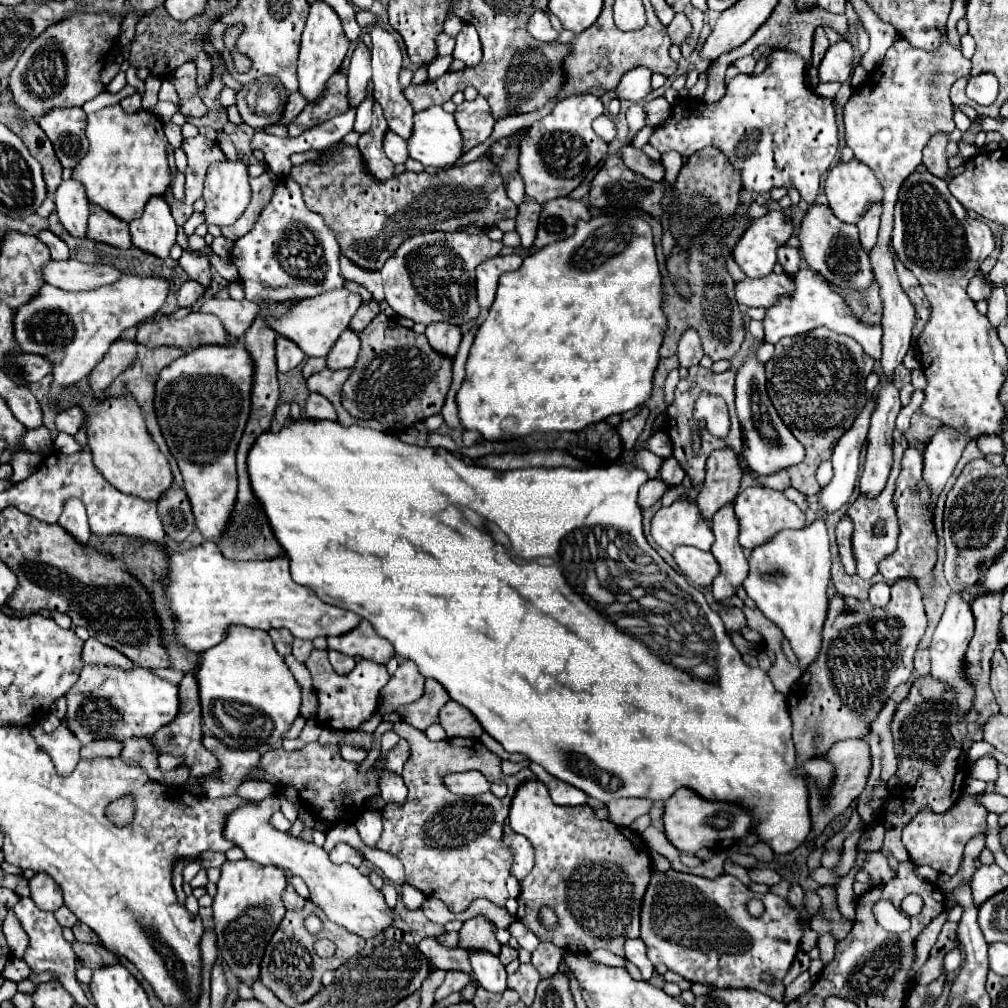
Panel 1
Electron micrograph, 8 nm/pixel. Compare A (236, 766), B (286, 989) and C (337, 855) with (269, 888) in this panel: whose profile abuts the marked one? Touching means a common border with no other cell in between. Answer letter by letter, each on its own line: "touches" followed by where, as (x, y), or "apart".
A: apart
B: touches (268, 943)
C: apart

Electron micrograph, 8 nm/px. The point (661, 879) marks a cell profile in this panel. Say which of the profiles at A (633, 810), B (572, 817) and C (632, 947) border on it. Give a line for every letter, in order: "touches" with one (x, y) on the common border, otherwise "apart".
A: apart
B: touches (641, 903)
C: touches (645, 952)

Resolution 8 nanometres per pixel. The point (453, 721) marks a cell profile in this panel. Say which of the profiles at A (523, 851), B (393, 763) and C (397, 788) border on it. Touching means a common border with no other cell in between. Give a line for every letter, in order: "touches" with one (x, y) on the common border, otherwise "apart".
A: apart
B: apart
C: apart

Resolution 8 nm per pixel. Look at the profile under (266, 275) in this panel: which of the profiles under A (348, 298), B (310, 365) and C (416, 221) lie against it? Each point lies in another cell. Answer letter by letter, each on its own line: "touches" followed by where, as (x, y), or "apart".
A: touches (319, 294)
B: apart
C: touches (314, 210)

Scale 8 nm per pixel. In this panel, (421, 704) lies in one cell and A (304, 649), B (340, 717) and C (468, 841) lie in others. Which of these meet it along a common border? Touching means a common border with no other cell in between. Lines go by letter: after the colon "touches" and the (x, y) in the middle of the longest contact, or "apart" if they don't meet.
A: apart
B: apart
C: touches (412, 725)

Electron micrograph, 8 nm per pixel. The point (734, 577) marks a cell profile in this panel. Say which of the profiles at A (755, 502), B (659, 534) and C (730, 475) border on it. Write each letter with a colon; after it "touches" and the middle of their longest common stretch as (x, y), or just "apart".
A: touches (738, 526)
B: touches (713, 535)
C: touches (718, 510)

